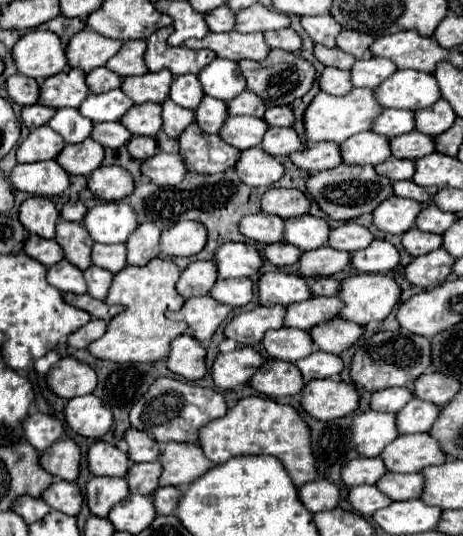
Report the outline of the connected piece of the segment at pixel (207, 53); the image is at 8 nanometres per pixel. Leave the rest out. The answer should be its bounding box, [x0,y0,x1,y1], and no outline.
[144,27,216,77]

